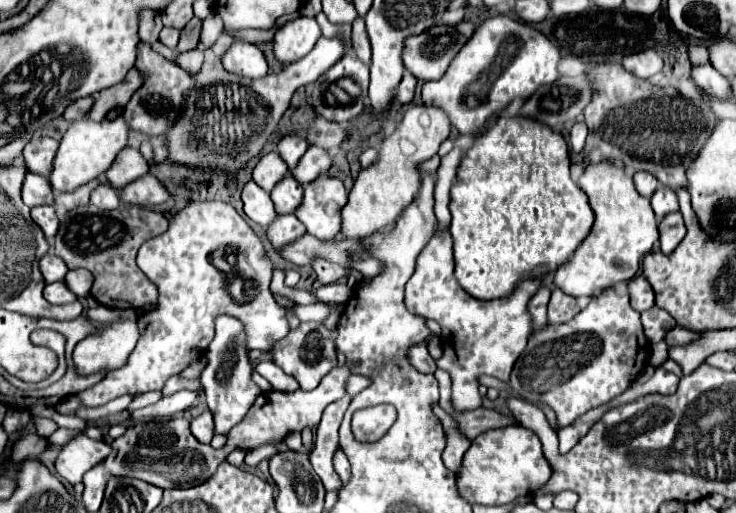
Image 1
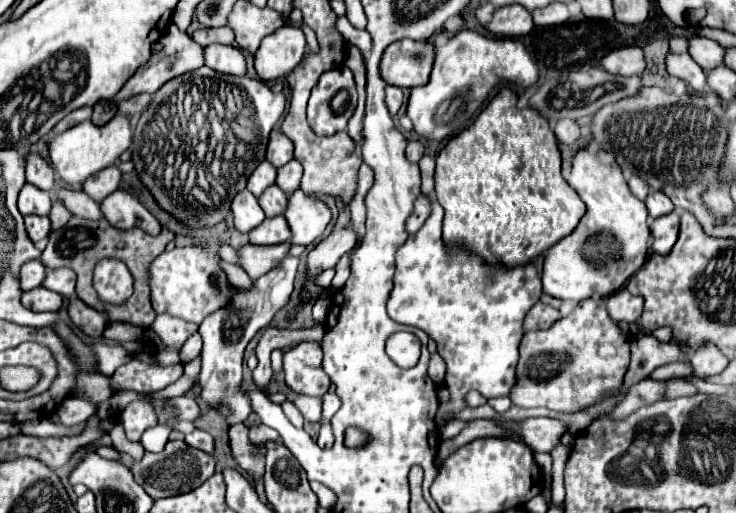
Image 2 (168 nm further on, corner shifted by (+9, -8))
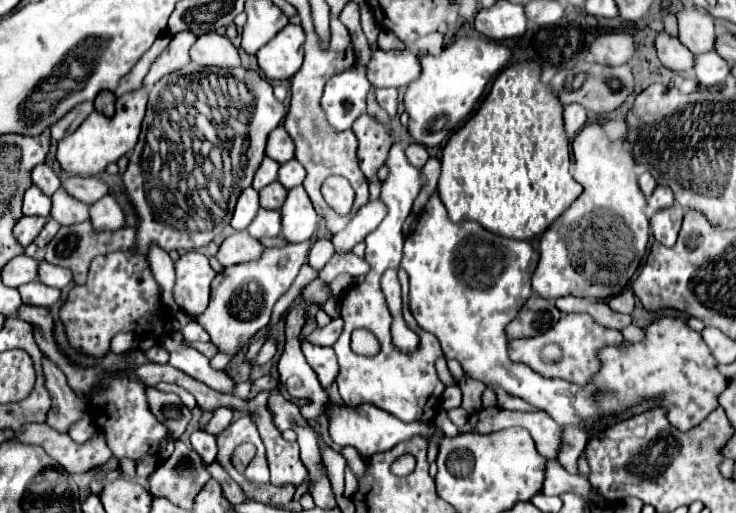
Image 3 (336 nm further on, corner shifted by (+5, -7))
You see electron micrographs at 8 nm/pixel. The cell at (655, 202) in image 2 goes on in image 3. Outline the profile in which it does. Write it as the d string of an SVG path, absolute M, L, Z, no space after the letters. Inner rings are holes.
M658 186L654 190L654 194L650 196L648 200L648 206L650 210L658 212L658 210L664 210L664 208L670 208L674 204L674 198L672 198L672 190L666 190L666 186Z

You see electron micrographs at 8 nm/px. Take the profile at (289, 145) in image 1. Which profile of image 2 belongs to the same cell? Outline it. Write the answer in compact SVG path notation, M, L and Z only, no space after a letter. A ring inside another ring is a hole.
M272 131L270 133L270 143L266 151L266 159L274 167L282 167L292 159L292 141L282 133L282 131Z

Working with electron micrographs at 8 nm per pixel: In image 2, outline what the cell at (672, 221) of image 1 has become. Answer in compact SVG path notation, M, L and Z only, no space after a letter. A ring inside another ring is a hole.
M676 209L670 215L664 215L662 219L654 219L650 223L650 231L654 237L652 249L660 255L670 253L670 249L678 239L678 227L680 227L680 211Z

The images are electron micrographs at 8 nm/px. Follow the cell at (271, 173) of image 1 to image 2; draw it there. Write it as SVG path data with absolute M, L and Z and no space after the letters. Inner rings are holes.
M262 161L262 163L254 169L252 177L248 179L248 189L258 197L258 195L260 195L266 187L270 187L274 181L276 181L276 167L272 167L268 161Z

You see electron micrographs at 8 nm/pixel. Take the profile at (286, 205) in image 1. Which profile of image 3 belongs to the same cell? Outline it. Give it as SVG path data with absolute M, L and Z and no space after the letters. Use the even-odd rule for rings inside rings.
M272 182L260 190L260 206L266 210L280 210L286 200L286 194L288 192L280 186L280 182Z

